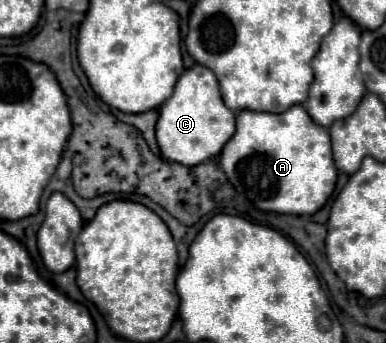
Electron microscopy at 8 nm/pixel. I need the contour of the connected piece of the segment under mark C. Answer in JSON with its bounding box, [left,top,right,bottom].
[156,64,236,166]

